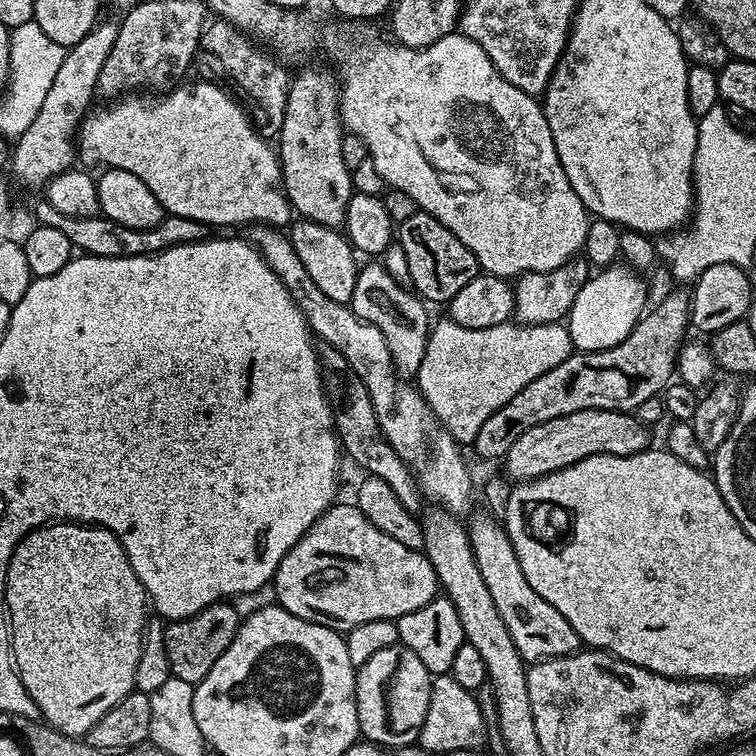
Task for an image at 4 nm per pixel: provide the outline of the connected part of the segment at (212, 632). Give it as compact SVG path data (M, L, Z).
M232 602L211 604L198 614L194 614L185 620L171 621L164 629L164 641L166 642L166 658L170 658L170 670L173 676L182 678L182 682L190 682L196 685L210 674L210 666L222 658L226 646L234 642L234 634L238 634L241 617L235 610Z

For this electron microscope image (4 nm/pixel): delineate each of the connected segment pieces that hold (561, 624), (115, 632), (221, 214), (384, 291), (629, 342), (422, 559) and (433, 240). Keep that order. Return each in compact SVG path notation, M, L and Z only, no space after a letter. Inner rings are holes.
M487 510L473 511L470 519L466 529L474 562L478 562L478 574L482 574L482 582L486 582L486 590L490 590L490 598L494 598L494 606L498 606L498 614L502 614L502 622L506 622L506 630L510 630L510 638L514 638L520 657L526 662L535 662L581 651L582 641L574 626L570 626L570 622L566 622L566 618L562 618L562 614L558 614L558 610L526 582L522 562L518 562L518 554L503 523Z
M53 522L45 524L43 528L35 528L33 532L21 538L10 558L8 577L6 586L2 589L2 596L8 603L6 615L10 629L12 663L16 666L16 673L20 676L22 686L26 686L30 698L38 706L40 716L57 732L64 732L68 736L77 738L87 737L90 726L94 726L94 722L98 722L98 718L102 718L102 714L106 714L110 706L122 702L122 698L126 698L126 694L135 689L134 670L138 670L138 654L142 654L144 626L150 616L150 601L138 574L134 574L134 566L130 566L130 558L126 558L122 542L118 542L118 538L110 530L90 524Z
M203 78L197 81L197 84L177 83L167 89L169 92L165 96L124 94L105 103L108 104L105 108L93 107L80 123L79 159L84 159L85 165L130 170L130 174L142 178L142 182L150 186L150 194L158 198L169 216L190 218L205 226L221 224L224 228L235 224L287 225L294 213L284 194L277 149L273 145L271 148L268 145L271 143L257 132L243 104L229 89Z
M368 262L365 268L363 265L357 271L350 306L358 318L382 330L382 338L386 338L386 346L390 346L390 358L396 367L397 376L407 381L415 378L426 354L430 331L425 301L411 287L396 282L387 273L383 263Z
M687 291L672 292L656 309L645 311L634 330L618 346L610 346L610 350L597 352L577 352L567 356L554 370L546 370L534 382L522 386L506 406L494 410L486 422L482 422L482 430L478 430L474 441L474 449L484 460L503 461L504 455L518 442L521 434L526 434L530 426L538 426L538 422L550 422L550 418L562 418L562 414L574 414L574 410L614 410L615 412L635 413L646 398L660 396L668 387L677 371L677 356L681 345L685 343L687 332L690 332L690 296Z
M333 503L323 515L310 526L298 543L282 558L274 577L276 598L281 608L290 610L306 622L334 628L341 634L347 634L354 626L371 620L394 620L410 610L426 606L438 595L438 581L434 566L423 551L402 546L394 542L390 534L382 534L374 522L370 522L360 513L355 503Z
M417 210L414 218L408 218L398 224L398 241L406 252L406 261L410 270L411 287L425 301L433 300L436 304L447 305L458 294L458 290L466 286L478 275L478 265L474 254L438 218L429 212Z

